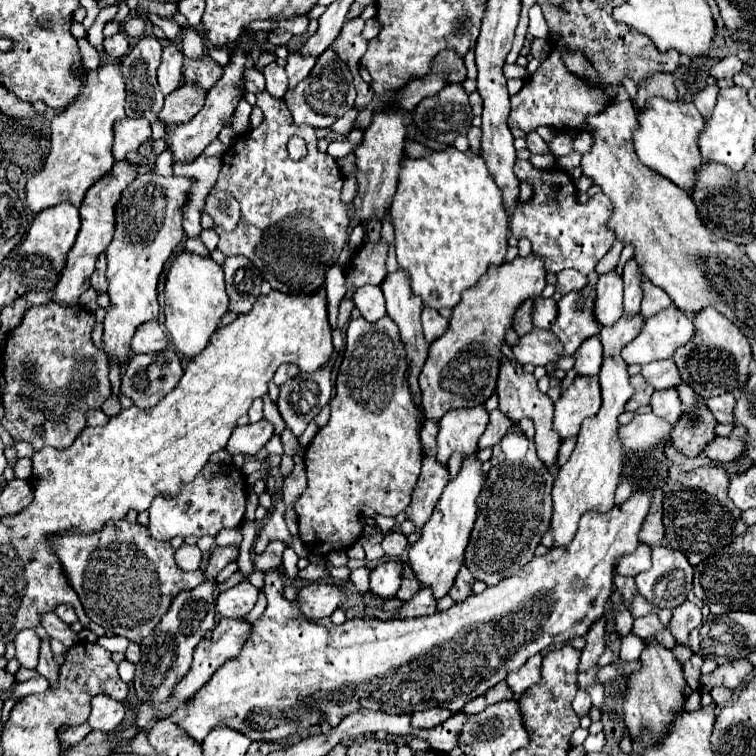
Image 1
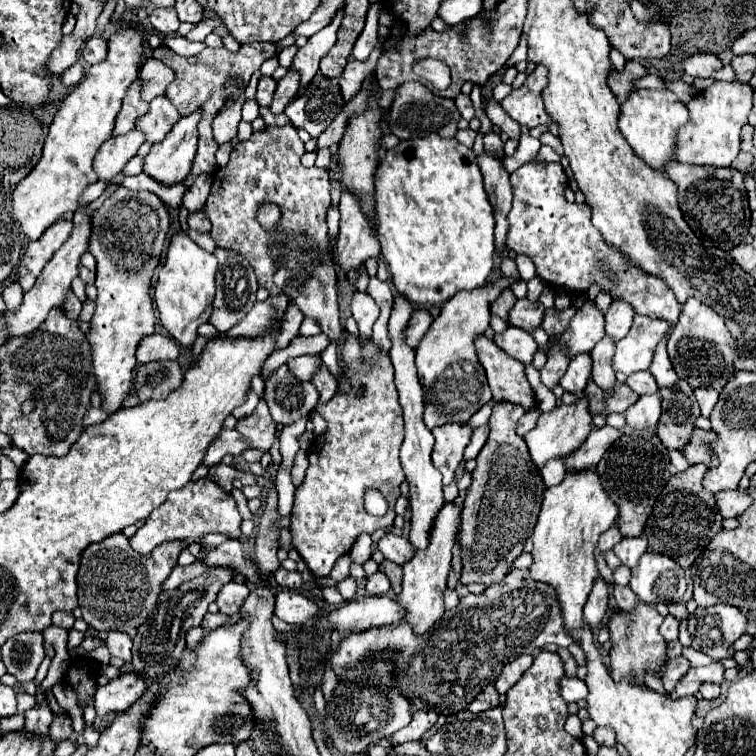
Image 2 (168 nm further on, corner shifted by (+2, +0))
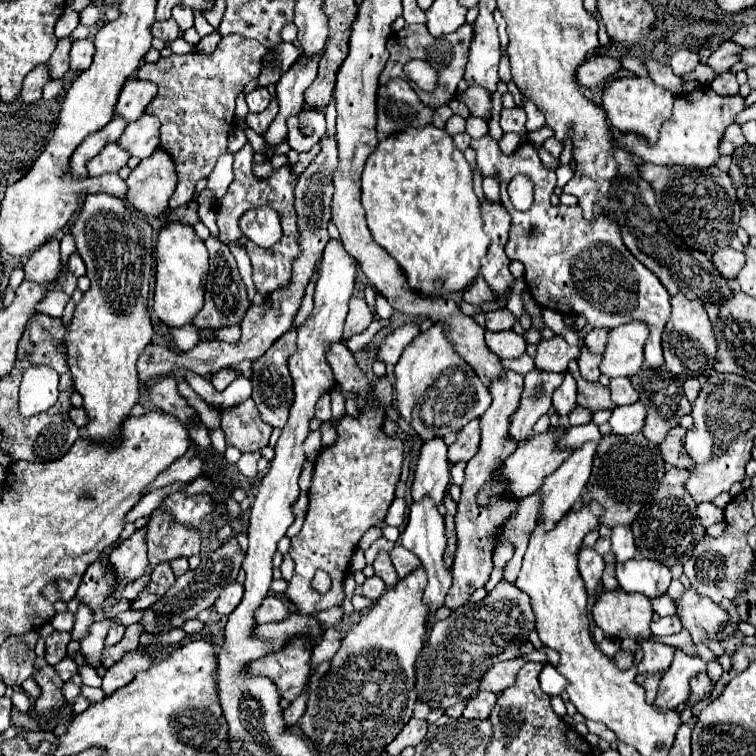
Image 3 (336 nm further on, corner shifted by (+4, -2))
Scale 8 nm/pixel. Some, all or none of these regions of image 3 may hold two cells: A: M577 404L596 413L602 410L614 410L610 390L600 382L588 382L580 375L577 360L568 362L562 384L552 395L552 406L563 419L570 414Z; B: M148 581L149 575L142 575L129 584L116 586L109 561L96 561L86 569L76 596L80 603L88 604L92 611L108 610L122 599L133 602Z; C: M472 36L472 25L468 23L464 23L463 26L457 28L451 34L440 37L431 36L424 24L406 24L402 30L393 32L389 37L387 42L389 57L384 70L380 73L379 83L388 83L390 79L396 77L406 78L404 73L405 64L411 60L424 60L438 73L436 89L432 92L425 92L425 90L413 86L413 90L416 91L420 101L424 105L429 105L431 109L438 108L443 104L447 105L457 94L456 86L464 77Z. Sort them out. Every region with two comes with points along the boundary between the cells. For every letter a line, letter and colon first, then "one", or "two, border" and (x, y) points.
A: two, border (567, 370), (575, 382), (577, 403)
B: one
C: one

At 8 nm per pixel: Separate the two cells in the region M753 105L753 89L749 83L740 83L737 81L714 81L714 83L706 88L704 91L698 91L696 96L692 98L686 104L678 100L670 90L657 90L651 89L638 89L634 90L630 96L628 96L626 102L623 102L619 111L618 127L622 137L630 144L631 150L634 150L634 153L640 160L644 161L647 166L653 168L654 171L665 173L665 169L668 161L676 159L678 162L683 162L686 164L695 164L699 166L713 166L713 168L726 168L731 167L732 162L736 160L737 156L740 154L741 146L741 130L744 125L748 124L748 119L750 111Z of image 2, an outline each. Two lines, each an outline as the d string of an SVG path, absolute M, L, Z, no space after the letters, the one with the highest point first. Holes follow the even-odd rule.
M714 81L704 91L686 103L689 119L678 129L675 159L686 164L731 167L740 154L741 130L748 124L753 105L753 89L749 83L737 81Z
M638 89L628 96L619 111L618 127L622 137L640 160L654 171L665 173L668 161L675 159L678 129L689 119L686 104L670 90Z

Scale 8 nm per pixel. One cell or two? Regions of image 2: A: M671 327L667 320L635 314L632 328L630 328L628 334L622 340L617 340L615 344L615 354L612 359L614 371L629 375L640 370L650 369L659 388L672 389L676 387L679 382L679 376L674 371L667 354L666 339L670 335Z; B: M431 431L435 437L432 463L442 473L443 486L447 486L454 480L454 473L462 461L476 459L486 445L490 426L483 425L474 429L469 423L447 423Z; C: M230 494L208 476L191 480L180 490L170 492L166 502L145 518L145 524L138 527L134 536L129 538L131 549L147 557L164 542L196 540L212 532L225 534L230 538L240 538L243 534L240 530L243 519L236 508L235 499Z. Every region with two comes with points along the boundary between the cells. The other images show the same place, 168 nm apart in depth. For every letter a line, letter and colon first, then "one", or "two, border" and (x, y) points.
A: two, border (665, 340), (663, 338), (657, 344), (649, 368)
B: two, border (475, 429), (471, 434), (469, 442), (463, 449), (464, 459)
C: one

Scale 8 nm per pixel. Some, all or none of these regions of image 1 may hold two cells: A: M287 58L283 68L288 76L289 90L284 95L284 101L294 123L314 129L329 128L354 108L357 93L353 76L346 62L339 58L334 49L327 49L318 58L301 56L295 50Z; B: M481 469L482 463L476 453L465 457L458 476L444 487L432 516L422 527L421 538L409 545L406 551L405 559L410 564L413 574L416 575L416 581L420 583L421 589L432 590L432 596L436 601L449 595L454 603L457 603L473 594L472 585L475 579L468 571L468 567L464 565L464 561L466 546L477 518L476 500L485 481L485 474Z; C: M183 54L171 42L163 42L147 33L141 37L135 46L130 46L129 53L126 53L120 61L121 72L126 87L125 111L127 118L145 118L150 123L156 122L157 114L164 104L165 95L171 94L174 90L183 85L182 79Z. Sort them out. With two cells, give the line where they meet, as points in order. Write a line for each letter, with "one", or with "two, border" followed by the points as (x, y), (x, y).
A: two, border (317, 58), (309, 74), (289, 89)
B: two, border (463, 564), (457, 571), (453, 583), (447, 592), (448, 594)
C: two, border (163, 44), (157, 67), (156, 81), (160, 91), (165, 94)

